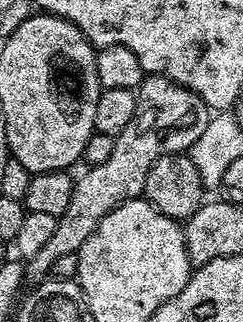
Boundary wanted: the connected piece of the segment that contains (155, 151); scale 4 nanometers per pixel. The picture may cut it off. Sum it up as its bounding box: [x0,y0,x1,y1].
[28,74,211,277]

